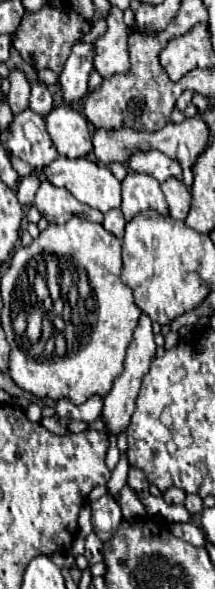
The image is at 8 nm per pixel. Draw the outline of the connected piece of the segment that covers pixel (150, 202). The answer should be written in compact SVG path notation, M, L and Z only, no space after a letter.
M132 173L122 181L122 213L126 221L144 209L154 209L162 215L168 215L168 207L164 195L160 191L160 183L148 173Z

